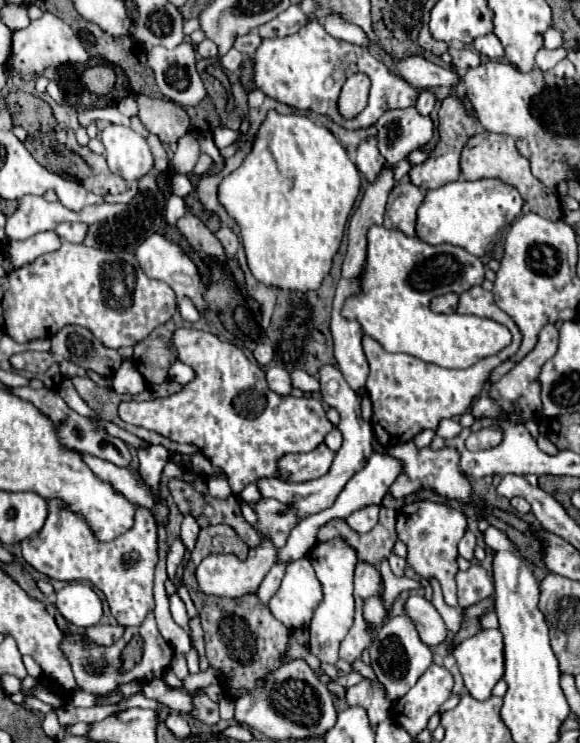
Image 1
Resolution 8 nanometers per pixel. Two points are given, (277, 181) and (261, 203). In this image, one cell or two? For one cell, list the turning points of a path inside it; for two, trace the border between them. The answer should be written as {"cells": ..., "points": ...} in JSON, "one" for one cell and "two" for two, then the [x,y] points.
{"cells":"one","points":[[262,194]]}

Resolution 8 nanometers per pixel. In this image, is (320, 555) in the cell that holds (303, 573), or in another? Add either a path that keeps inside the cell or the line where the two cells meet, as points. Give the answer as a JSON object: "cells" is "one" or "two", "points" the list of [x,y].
{"cells":"two","points":[[308,557],[312,567],[315,569],[319,582],[322,584],[324,592],[323,601],[315,610],[308,629]]}

